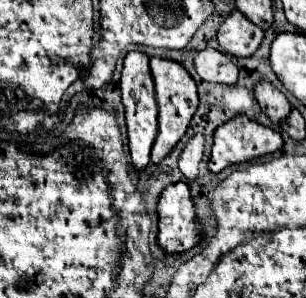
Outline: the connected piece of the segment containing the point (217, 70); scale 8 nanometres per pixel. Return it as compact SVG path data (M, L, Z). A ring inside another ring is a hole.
M203 49L195 57L195 71L203 81L233 85L237 81L237 65L217 49Z

